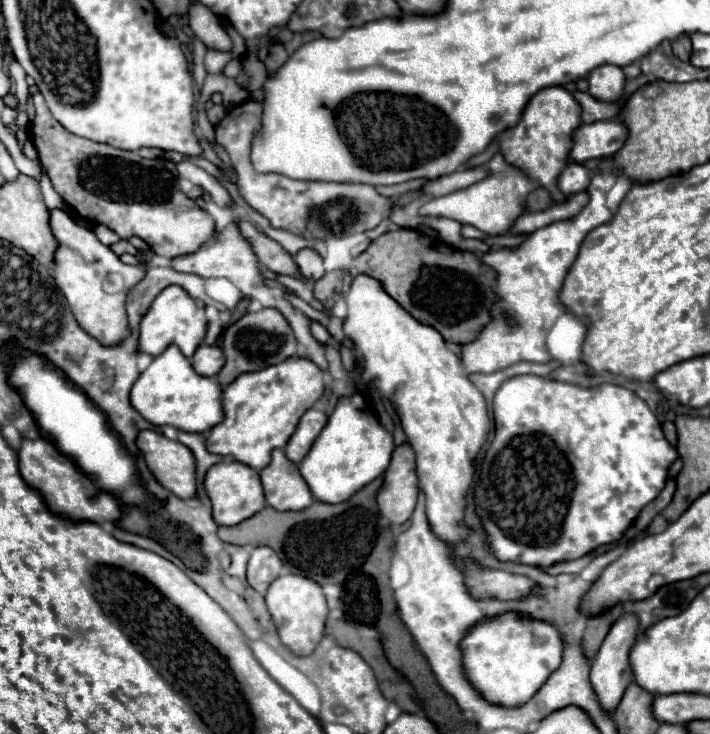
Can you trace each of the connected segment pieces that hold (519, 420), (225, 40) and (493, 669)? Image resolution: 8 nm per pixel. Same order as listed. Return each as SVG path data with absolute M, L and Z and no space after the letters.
M515 376L503 382L499 386L499 392L495 392L493 420L495 420L495 438L491 440L481 460L473 498L475 498L475 512L481 518L481 524L485 530L487 548L501 562L517 562L517 564L547 568L563 560L577 560L599 546L617 542L625 534L625 530L631 526L631 522L639 516L639 512L651 500L655 500L655 496L659 496L667 480L667 470L677 458L677 450L665 440L661 424L655 418L655 414L649 410L649 406L641 398L637 398L631 390L623 386L601 384L597 388L581 388L581 386L573 386L565 382L551 382L541 376Z
M193 4L189 8L189 26L193 34L209 48L209 50L219 50L219 52L231 52L233 42L229 34L217 24L217 16L205 8L203 4Z
M517 612L489 616L471 626L459 642L463 656L463 674L469 684L489 704L503 708L519 708L539 692L547 676L555 672L563 660L563 638L547 620L527 620Z

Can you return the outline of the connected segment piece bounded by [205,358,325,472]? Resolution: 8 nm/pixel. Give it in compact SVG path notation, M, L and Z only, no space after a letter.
M287 358L285 362L239 376L223 390L223 422L213 426L207 436L207 450L231 456L241 464L263 470L271 460L273 448L285 448L297 428L299 418L323 396L323 372L307 358Z

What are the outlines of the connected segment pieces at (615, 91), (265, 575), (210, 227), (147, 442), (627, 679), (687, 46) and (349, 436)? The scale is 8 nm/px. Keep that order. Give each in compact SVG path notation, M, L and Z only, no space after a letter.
M601 64L599 68L591 70L589 76L589 94L597 100L617 100L623 92L625 74L615 64Z
M259 546L251 552L249 564L247 564L247 582L259 594L265 594L265 590L279 576L279 572L281 572L281 560L271 548Z
M37 92L33 94L35 104L35 120L31 122L31 136L33 144L39 154L39 162L43 164L43 170L53 182L53 188L57 194L63 196L63 200L77 210L79 216L83 216L89 222L103 224L111 228L115 234L119 234L123 240L129 240L131 236L143 238L155 254L165 258L175 258L183 254L197 252L203 244L207 244L213 238L215 222L213 218L203 212L193 200L189 200L177 186L177 170L175 164L163 158L147 160L141 158L137 152L127 152L113 148L109 144L99 144L81 136L75 136L67 132L49 112L43 96Z
M143 430L137 446L157 482L179 498L195 496L195 458L177 440L167 440L155 430Z
M623 614L609 630L607 638L603 640L593 666L591 666L591 686L593 692L597 696L597 702L601 706L603 712L613 714L615 708L619 706L619 700L623 698L623 692L627 690L627 684L631 684L633 676L631 676L631 668L629 668L629 650L635 642L637 636L637 618L633 614Z
M679 36L679 38L675 38L675 42L673 42L673 52L675 52L683 62L687 62L689 50L691 50L691 40L689 40L689 36Z
M355 392L353 396L337 402L335 412L327 420L327 426L321 430L311 450L299 464L299 472L319 502L339 504L379 478L387 470L393 450L393 436L373 416L365 398Z

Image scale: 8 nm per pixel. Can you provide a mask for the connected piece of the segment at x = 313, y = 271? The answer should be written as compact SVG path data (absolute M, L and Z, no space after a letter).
M301 250L297 256L295 256L295 264L299 268L299 274L301 278L307 282L307 284L313 284L315 280L323 278L325 270L323 270L323 262L321 262L321 256L315 252L315 250Z

